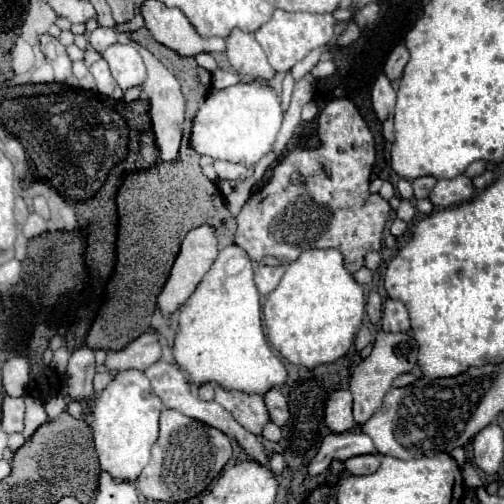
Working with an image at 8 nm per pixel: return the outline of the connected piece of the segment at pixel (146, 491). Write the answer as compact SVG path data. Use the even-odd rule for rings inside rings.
M162 410L160 438L152 448L152 460L136 480L142 496L164 502L182 502L198 496L220 474L232 456L230 438L200 420L184 416L178 410Z

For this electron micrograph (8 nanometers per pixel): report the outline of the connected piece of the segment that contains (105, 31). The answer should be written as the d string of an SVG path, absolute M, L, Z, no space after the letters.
M96 28L90 36L88 36L88 42L90 46L96 50L96 52L104 52L110 44L116 42L116 32L112 28Z

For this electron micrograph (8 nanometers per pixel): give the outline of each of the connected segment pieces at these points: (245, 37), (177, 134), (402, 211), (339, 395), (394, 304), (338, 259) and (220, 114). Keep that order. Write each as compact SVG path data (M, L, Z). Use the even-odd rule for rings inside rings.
M234 30L226 38L226 56L238 74L250 74L266 80L272 80L276 76L254 34Z
M138 46L138 50L140 50L140 54L144 58L144 64L146 64L146 70L148 70L148 76L146 76L144 84L142 84L142 90L150 100L148 114L150 114L150 120L152 120L152 132L154 132L154 138L156 138L156 148L158 148L162 160L174 160L176 154L178 154L180 138L182 138L184 96L180 92L180 84L174 78L174 74L160 60L156 60L146 48Z
M402 200L400 206L398 206L398 210L396 210L396 216L398 216L400 220L404 220L404 222L410 222L412 216L414 216L414 206L412 206L412 202L410 202L410 200Z
M336 390L328 402L326 402L326 412L324 412L326 426L334 432L348 432L354 428L354 418L352 418L352 394L350 390Z
M386 300L384 302L384 316L382 316L382 330L384 332L408 332L410 318L400 300Z
M334 248L308 250L286 266L278 288L266 298L264 320L268 341L292 364L314 368L324 362L334 362L354 344L354 336L364 318L364 302L362 284L346 270L342 252Z
M236 84L226 90L216 90L206 98L194 116L190 144L200 156L254 166L272 150L280 124L282 110L274 88L260 84Z

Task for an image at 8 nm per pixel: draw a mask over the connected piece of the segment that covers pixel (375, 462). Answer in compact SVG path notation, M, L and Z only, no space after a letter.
M366 454L366 456L354 456L354 458L350 458L348 464L346 464L346 470L350 474L360 476L360 474L372 474L372 472L376 472L378 466L380 466L380 456Z

